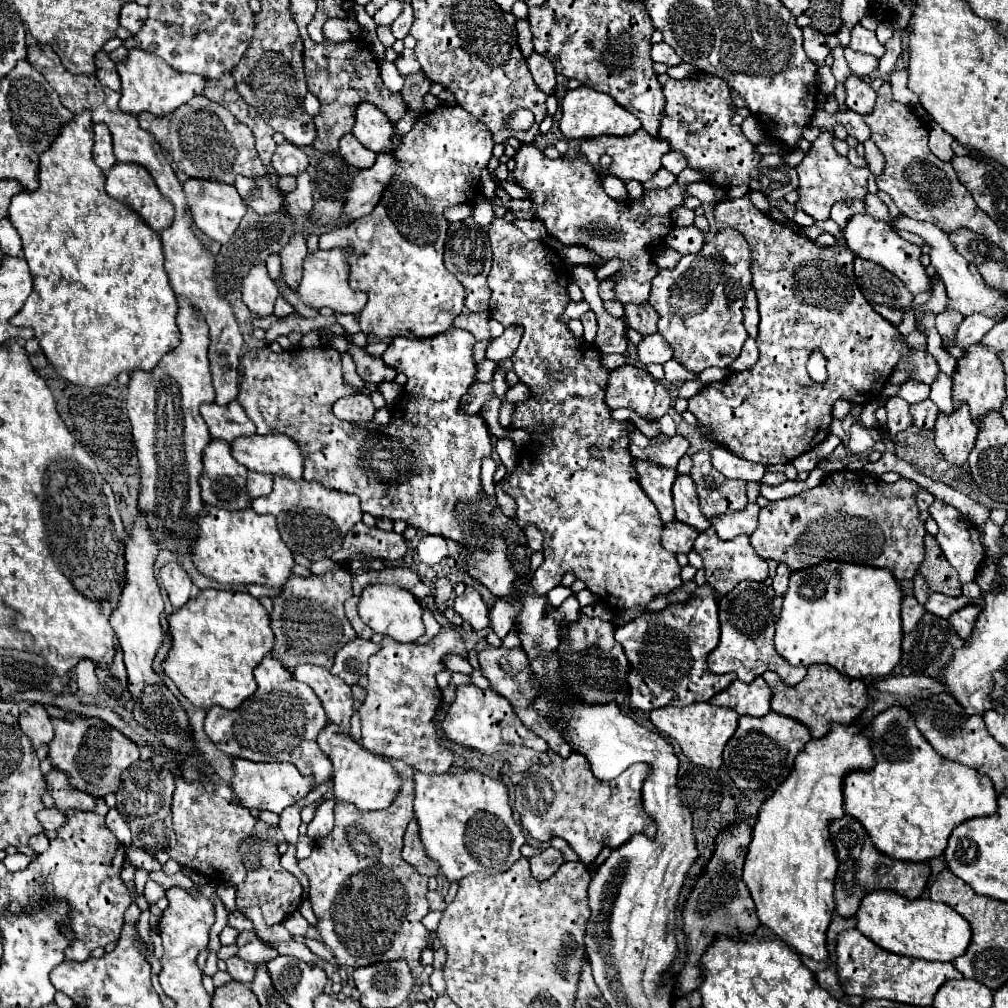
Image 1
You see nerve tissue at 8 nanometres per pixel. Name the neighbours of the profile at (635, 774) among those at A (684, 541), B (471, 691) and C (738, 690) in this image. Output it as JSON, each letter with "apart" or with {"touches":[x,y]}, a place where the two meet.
{"A":"apart","B":{"touches":[523,770]},"C":"apart"}

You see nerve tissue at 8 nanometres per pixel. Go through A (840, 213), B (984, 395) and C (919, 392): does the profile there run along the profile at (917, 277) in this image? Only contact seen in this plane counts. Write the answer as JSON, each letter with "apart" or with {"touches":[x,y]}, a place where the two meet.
{"A":{"touches":[851,218]},"B":"apart","C":"apart"}

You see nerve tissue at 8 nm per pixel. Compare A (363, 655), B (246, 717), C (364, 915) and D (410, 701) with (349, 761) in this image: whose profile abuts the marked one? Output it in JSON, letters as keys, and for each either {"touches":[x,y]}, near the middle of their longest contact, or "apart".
{"A":"apart","B":{"touches":[324,753]},"C":{"touches":[377,809]},"D":{"touches":[374,752]}}

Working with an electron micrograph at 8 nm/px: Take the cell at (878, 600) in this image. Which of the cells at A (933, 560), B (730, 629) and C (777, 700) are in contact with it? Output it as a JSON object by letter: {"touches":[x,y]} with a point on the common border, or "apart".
{"A":"apart","B":{"touches":[774,645]},"C":{"touches":[838,671]}}

